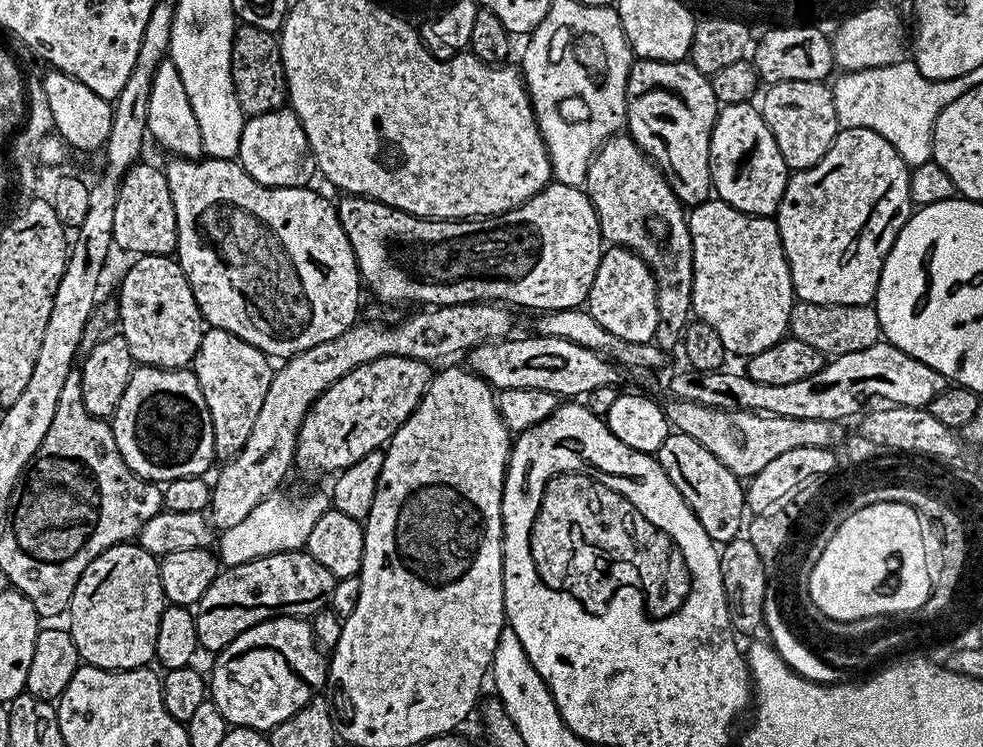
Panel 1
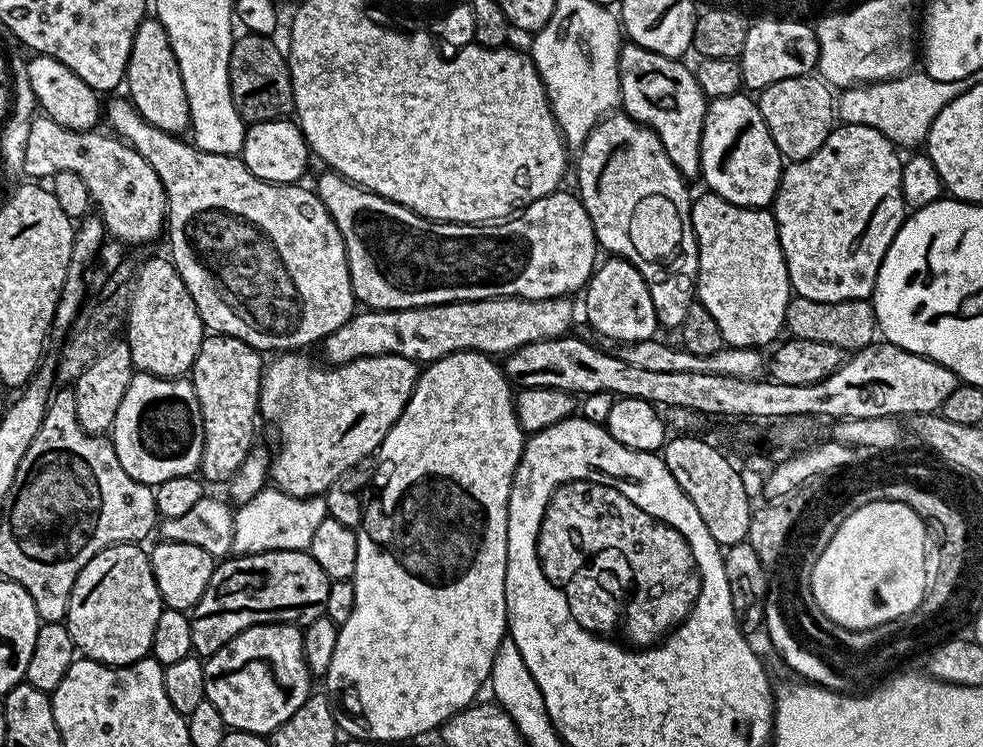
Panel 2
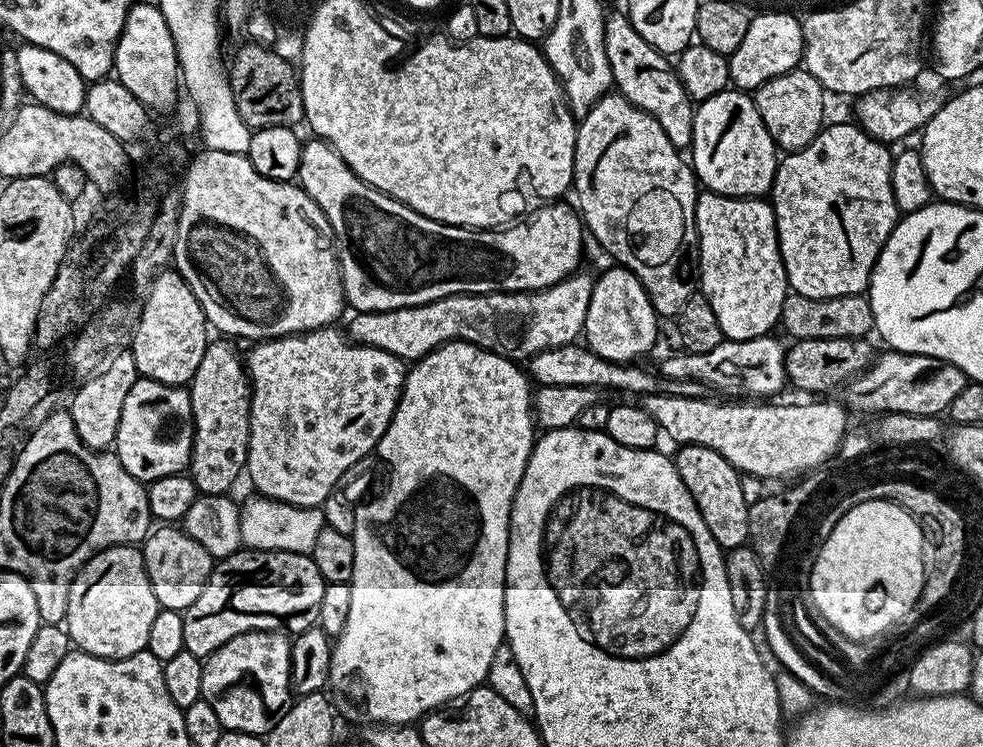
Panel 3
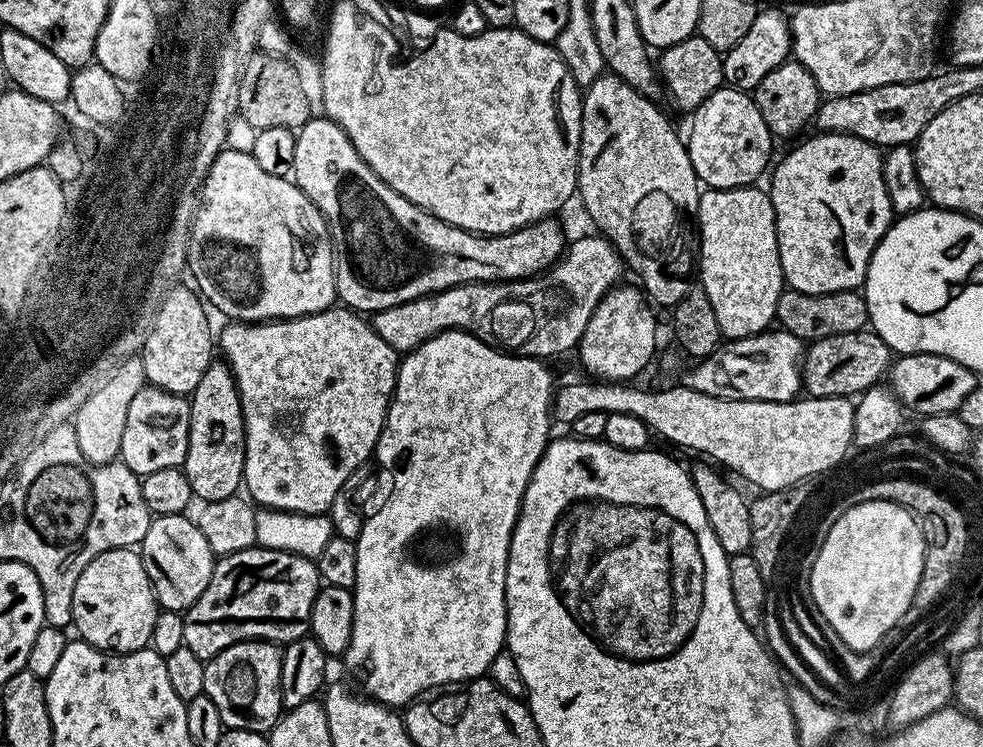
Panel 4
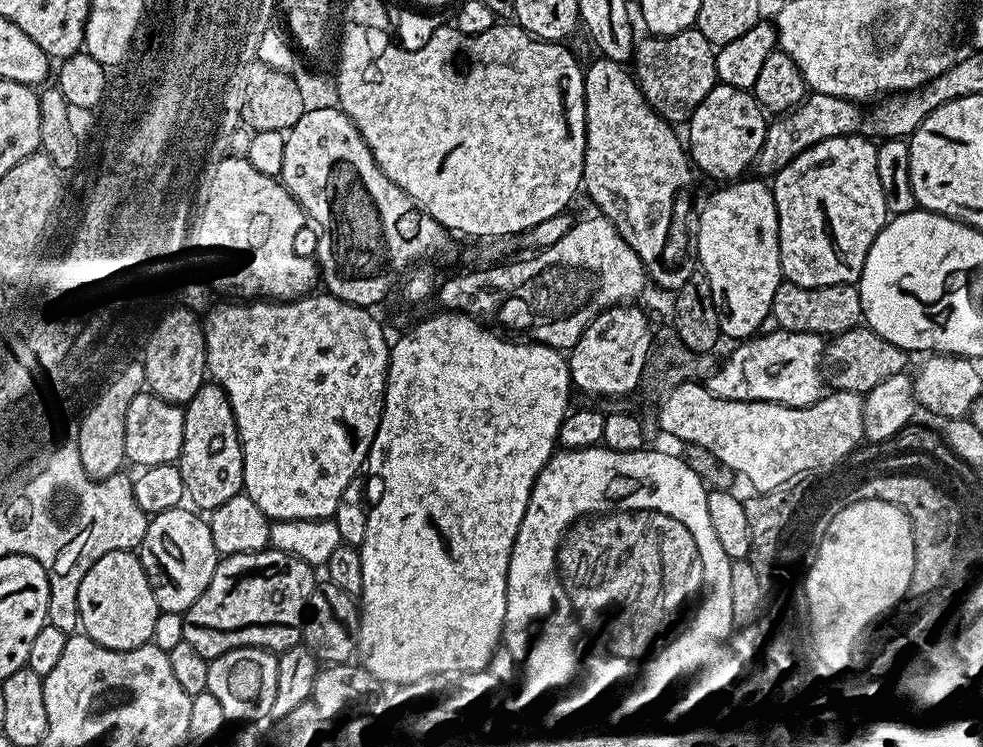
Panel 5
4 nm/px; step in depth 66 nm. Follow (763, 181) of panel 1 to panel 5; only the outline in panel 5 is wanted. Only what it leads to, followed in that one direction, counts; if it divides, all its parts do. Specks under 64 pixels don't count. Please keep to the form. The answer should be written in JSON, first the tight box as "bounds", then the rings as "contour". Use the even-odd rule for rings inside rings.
{"bounds":[686,83,764,182],"contour":[[[717,83],[686,122],[686,151],[691,163],[699,171],[701,168],[706,175],[720,180],[716,182],[732,182],[743,177],[747,173],[744,171],[755,165],[758,150],[762,150],[764,117],[764,108],[751,91]]]}

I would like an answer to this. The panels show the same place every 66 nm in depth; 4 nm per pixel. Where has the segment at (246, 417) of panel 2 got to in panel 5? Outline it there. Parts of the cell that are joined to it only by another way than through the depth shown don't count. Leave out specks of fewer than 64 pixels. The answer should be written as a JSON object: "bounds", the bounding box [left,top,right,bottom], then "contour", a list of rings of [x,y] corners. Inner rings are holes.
{"bounds":[179,382,244,510],"contour":[[[206,382],[184,408],[184,437],[179,458],[187,499],[197,509],[211,510],[241,495],[244,486],[244,459],[234,410],[215,382]]]}

